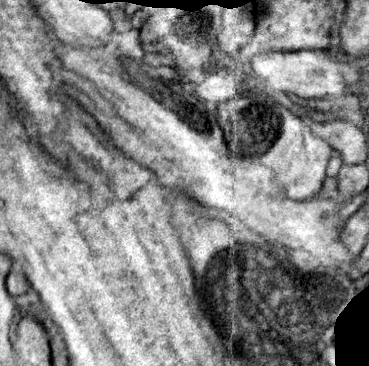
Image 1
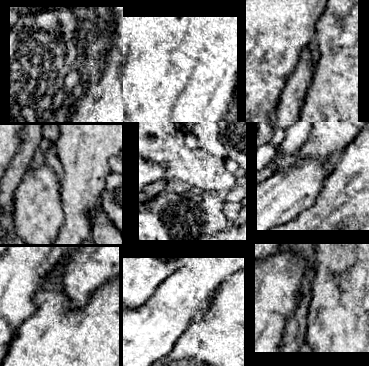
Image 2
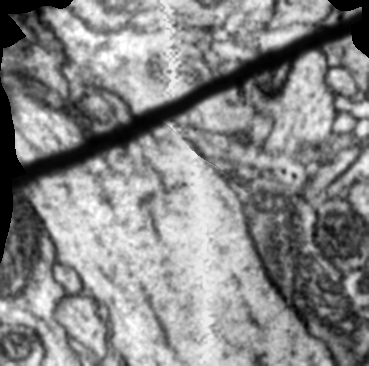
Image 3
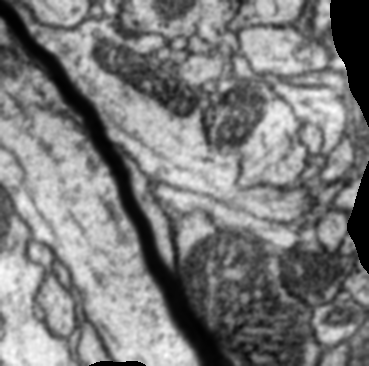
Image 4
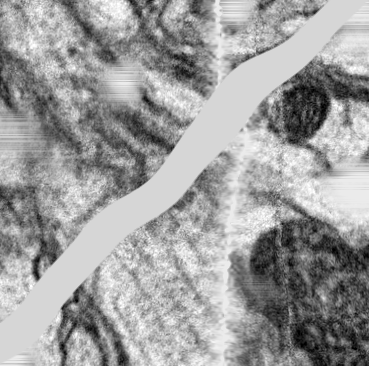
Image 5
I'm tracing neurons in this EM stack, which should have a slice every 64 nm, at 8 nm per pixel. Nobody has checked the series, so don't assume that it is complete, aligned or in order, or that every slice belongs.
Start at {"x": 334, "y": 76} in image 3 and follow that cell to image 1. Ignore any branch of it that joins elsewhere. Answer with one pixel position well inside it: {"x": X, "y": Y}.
{"x": 334, "y": 166}

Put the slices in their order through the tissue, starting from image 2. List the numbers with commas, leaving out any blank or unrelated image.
2, 5, 1, 4, 3

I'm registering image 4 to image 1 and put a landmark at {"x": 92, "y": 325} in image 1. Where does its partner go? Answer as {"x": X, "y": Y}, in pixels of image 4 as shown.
{"x": 118, "y": 288}

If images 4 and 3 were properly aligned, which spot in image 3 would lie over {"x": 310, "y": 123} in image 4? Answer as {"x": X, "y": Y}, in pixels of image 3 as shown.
{"x": 343, "y": 70}

